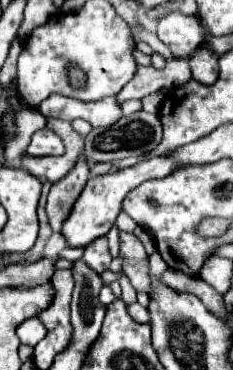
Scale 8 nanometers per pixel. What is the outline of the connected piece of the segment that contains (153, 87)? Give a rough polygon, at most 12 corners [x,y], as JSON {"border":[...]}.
{"border":[[173,57],[167,67],[139,67],[119,101],[143,99],[161,89],[183,87],[189,57]]}

